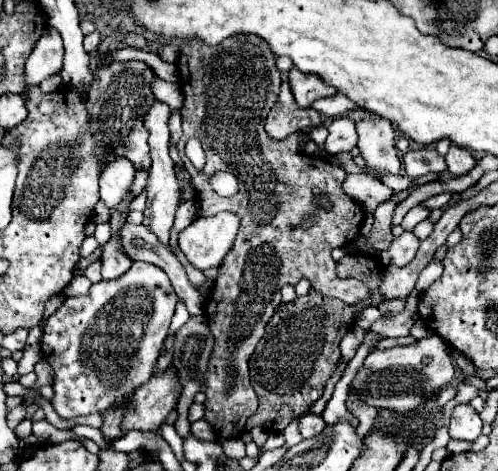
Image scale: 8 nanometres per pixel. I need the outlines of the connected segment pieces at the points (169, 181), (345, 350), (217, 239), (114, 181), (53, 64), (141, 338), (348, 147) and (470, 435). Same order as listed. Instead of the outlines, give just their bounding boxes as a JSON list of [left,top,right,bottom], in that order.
[[144,101,180,247],[340,325,364,361],[178,213,240,271],[100,155,136,209],[24,29,64,89],[42,261,176,419],[326,117,358,155],[450,403,482,441]]

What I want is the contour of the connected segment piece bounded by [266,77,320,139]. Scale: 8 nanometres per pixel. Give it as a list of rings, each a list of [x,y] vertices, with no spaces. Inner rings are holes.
[[[284,77],[282,89],[276,105],[270,109],[266,117],[266,131],[274,139],[284,139],[292,133],[312,129],[320,123],[320,115],[312,109],[300,109],[292,97],[288,81]]]

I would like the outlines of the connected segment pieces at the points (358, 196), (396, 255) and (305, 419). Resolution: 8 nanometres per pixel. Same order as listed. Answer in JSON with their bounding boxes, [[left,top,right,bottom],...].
[[342,173,392,213],[380,231,420,267],[298,413,326,439]]

